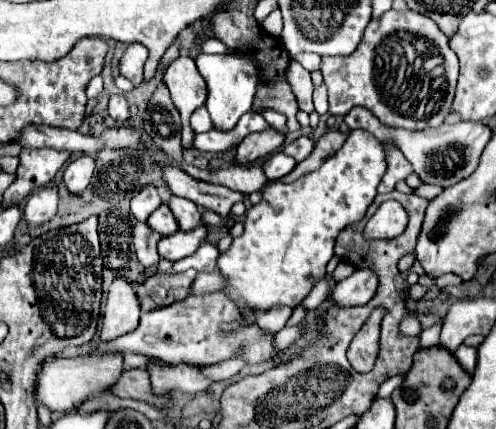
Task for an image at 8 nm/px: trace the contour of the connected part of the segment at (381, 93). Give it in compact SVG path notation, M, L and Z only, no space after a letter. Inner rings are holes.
M396 9L386 11L382 17L372 19L366 27L366 33L358 45L358 49L352 55L346 57L322 57L322 77L328 87L328 101L330 101L330 113L332 115L346 115L352 107L366 107L372 111L384 125L390 127L402 127L402 129L422 129L428 119L432 119L432 127L438 127L444 123L444 117L450 113L450 101L454 99L456 79L458 79L458 59L454 57L454 51L448 47L448 37L438 29L438 25L416 11L404 11L398 13ZM416 41L424 41L430 47L426 53L422 53L416 47ZM440 53L442 71L432 71L432 79L426 79L424 67L418 69L418 65L430 57Z

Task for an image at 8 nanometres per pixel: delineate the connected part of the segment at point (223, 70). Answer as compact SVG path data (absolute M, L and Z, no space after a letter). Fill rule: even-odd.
M240 53L229 54L204 54L196 57L196 67L200 71L200 75L204 77L206 85L208 85L208 113L210 119L214 123L214 129L220 131L230 131L236 121L250 111L252 101L254 101L254 93L256 93L256 85L258 85L258 77L256 77L256 67L254 63L248 59L248 55Z

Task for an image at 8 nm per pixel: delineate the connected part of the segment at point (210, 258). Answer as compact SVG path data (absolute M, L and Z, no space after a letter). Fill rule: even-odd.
M202 243L194 255L176 261L176 263L174 263L174 271L178 271L178 273L182 273L182 271L186 271L186 269L214 271L214 269L216 269L216 259L218 259L218 255L220 255L220 251L218 251L216 245L212 245L212 243Z

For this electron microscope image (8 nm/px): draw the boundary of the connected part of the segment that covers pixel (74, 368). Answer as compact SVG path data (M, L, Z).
M84 355L74 359L52 359L46 361L38 375L36 385L36 401L44 403L50 411L72 411L78 409L78 405L86 399L86 395L102 393L118 379L118 373L122 373L124 363L122 355Z

